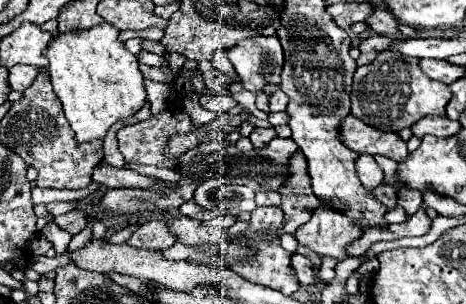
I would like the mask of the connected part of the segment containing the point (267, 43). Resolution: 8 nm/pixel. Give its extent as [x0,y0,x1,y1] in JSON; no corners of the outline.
[227,36,283,94]

